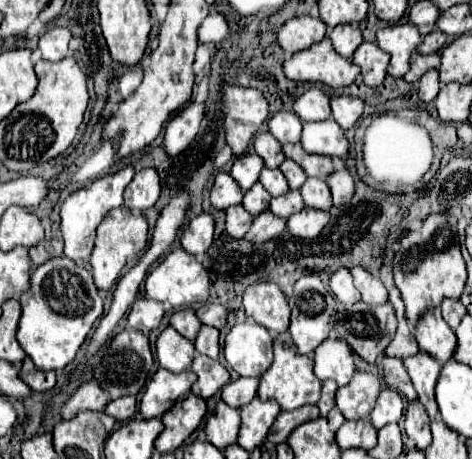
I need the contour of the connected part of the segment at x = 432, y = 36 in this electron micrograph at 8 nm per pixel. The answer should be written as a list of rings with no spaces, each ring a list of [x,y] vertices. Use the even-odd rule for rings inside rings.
[[[432,30],[428,36],[424,36],[422,44],[418,46],[416,52],[420,54],[432,54],[432,52],[440,52],[446,44],[446,34],[444,32],[438,32],[438,30]]]

